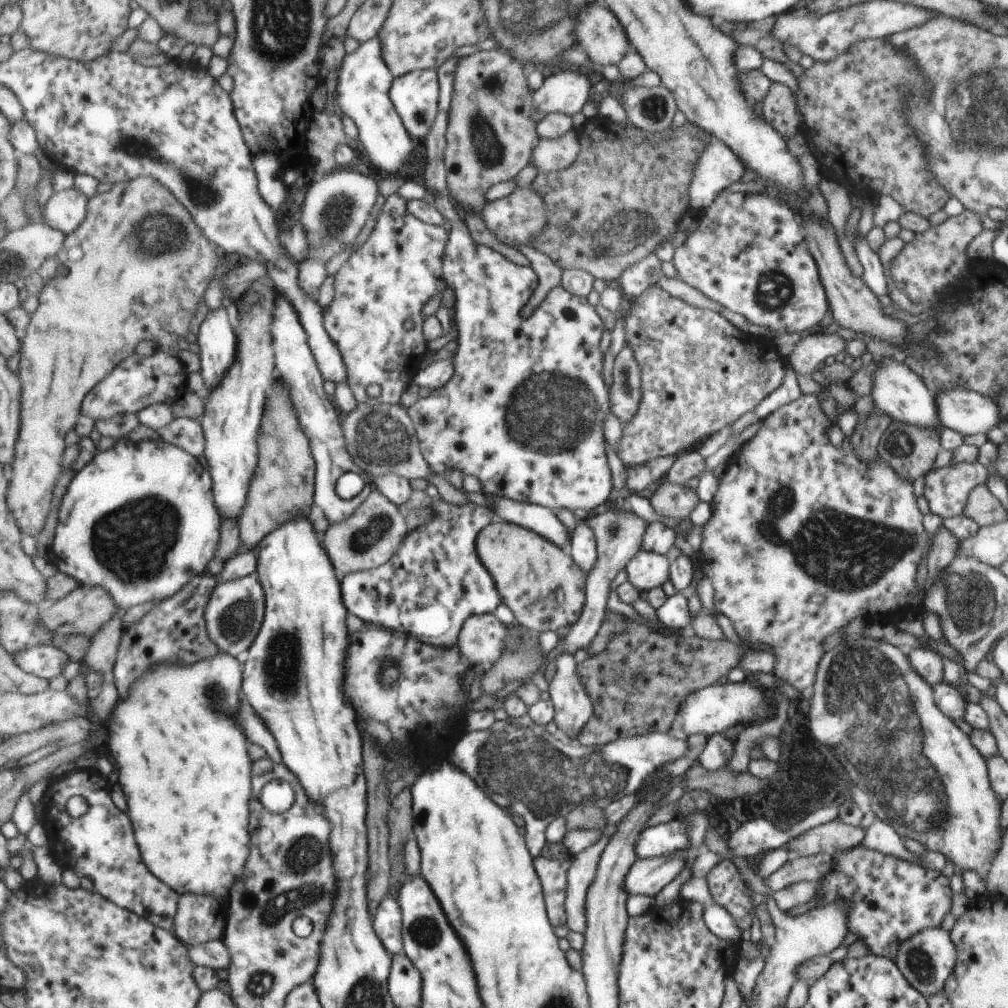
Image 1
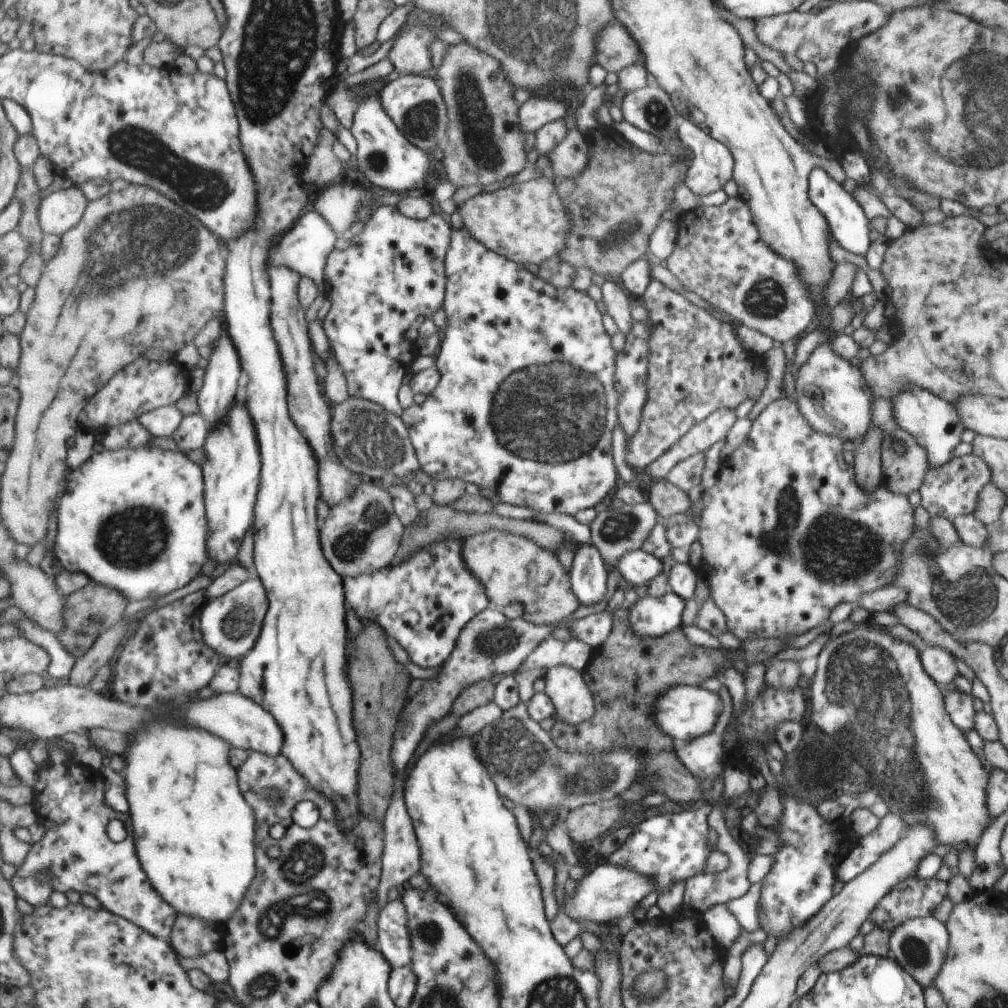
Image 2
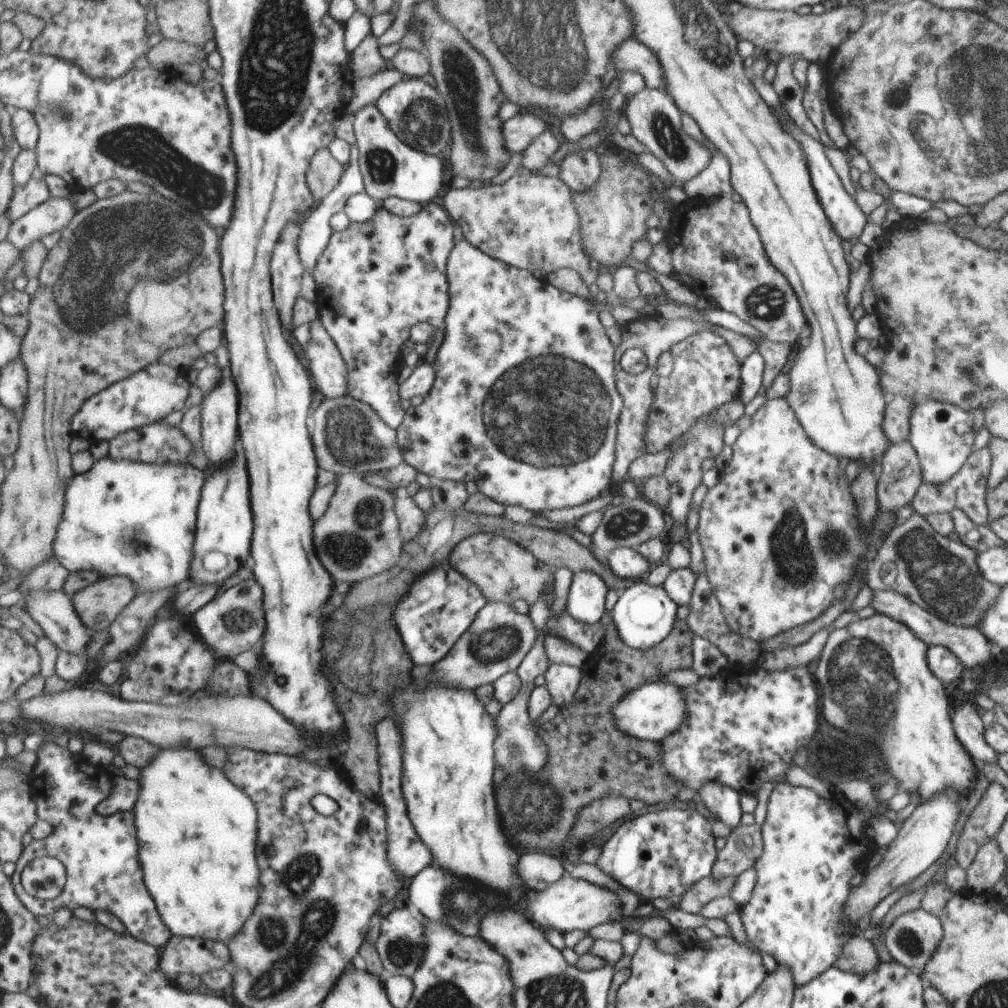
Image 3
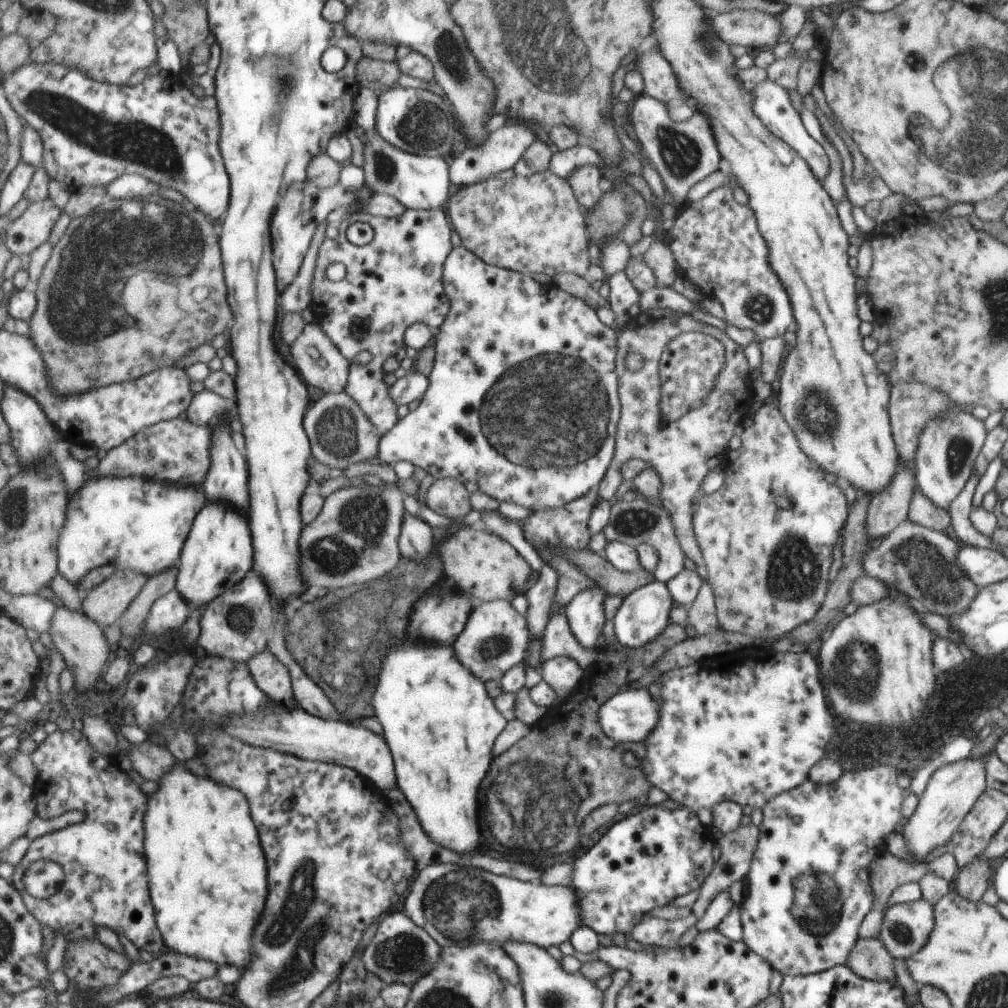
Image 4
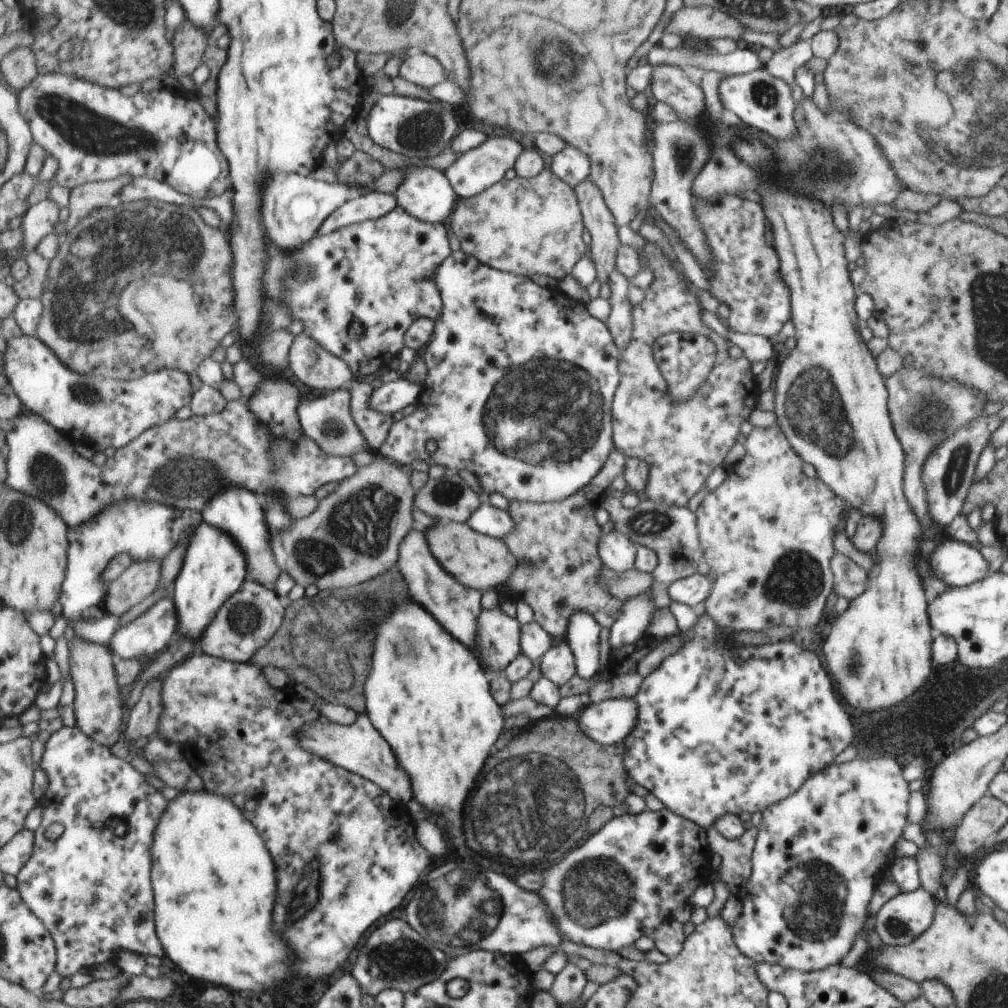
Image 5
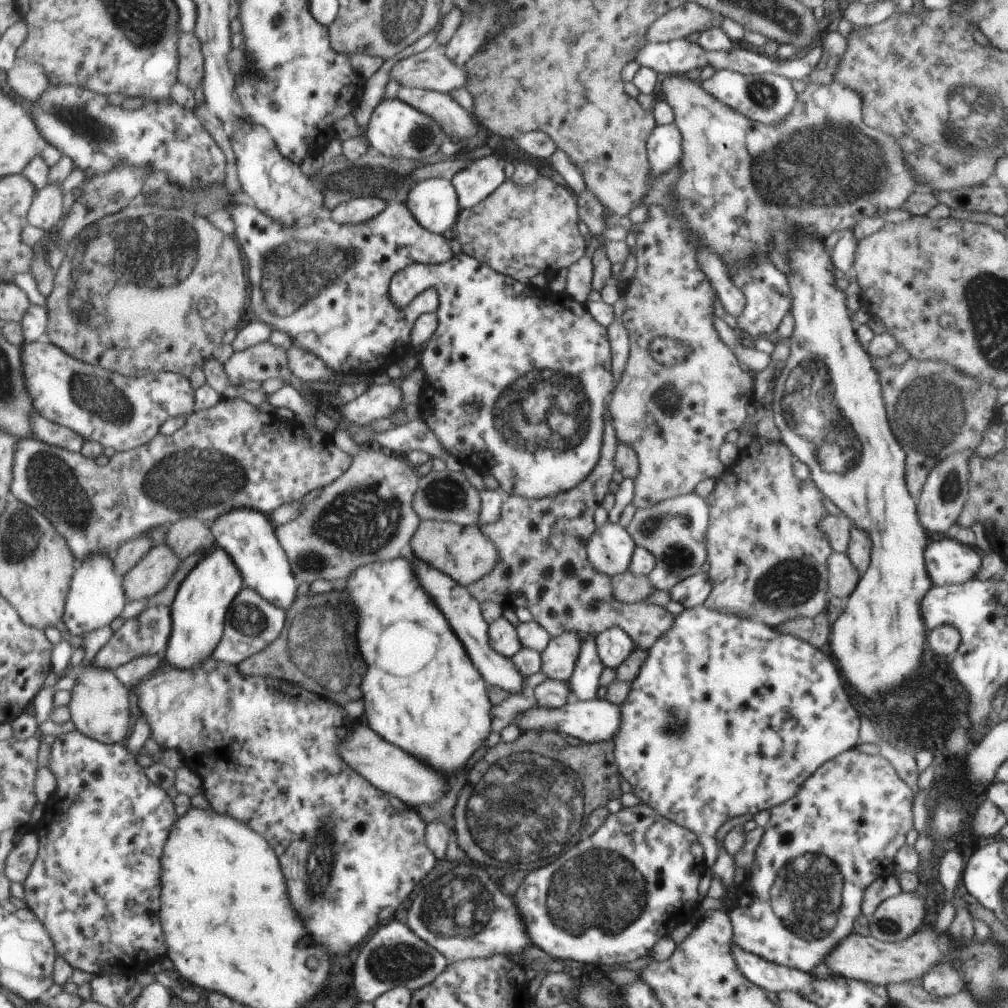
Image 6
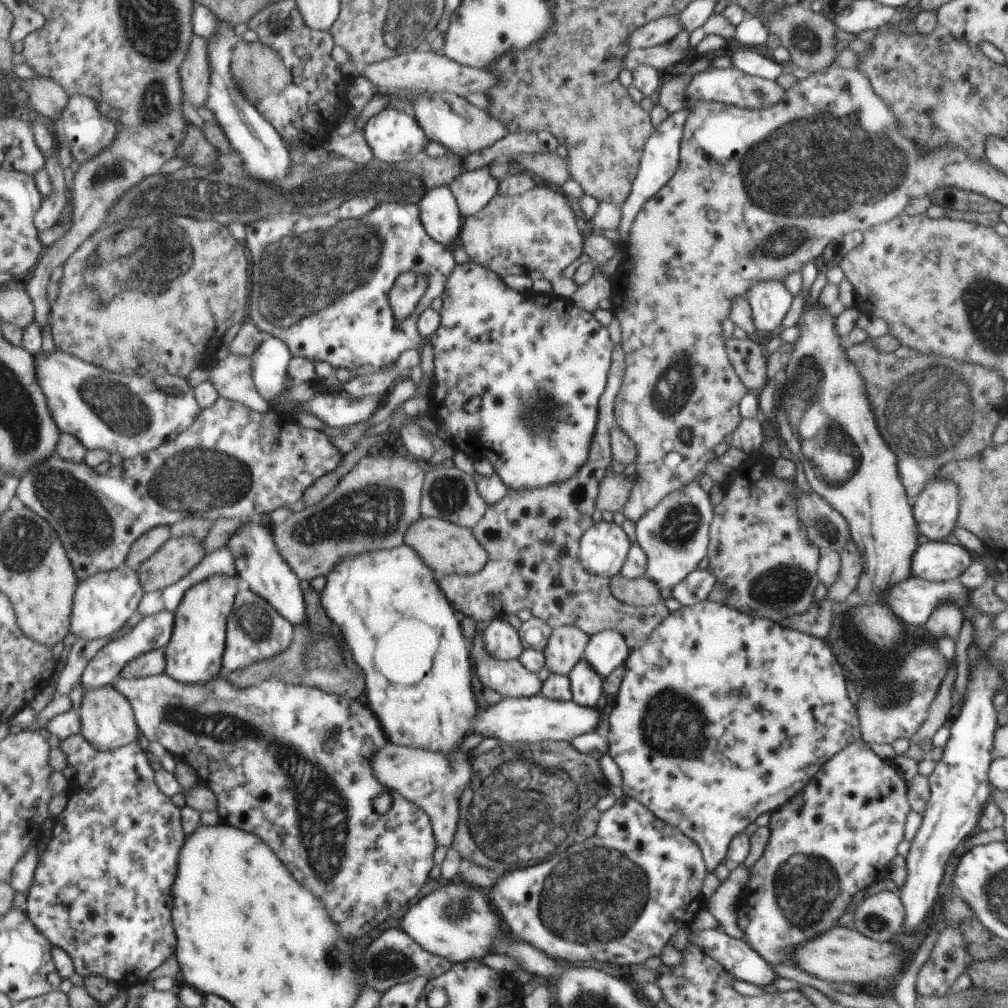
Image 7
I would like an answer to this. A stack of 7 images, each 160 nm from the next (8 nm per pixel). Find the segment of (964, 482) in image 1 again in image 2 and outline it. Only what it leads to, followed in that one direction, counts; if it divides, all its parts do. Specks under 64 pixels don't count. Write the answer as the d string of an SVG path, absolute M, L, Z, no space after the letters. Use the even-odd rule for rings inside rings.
M969 454L949 459L947 463L933 467L924 476L924 480L918 488L920 506L927 510L929 518L943 517L951 522L959 515L972 516L978 492L983 485L989 482L990 470L981 458Z

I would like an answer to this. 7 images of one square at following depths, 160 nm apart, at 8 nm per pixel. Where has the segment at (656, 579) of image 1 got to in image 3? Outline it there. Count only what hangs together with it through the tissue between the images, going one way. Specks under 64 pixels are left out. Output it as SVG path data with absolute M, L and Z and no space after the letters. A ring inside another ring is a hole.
M619 547L606 556L608 568L620 579L629 582L643 579L651 569L651 564L641 553L631 550L631 547Z

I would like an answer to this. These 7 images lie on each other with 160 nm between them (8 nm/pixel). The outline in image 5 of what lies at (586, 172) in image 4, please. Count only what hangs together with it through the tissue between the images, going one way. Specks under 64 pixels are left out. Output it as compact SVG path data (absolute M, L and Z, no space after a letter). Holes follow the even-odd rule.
M588 178L574 187L585 228L591 237L589 258L593 261L596 279L600 284L607 283L608 276L615 270L614 262L620 245L615 220L604 203L600 189Z

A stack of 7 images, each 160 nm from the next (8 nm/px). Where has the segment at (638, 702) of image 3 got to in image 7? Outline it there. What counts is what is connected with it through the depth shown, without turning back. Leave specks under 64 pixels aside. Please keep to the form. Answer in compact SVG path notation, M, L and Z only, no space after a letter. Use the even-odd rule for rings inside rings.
M539 695L513 698L506 697L499 704L479 710L473 733L479 733L484 738L497 737L500 745L516 742L567 741L575 736L593 731L602 720L596 707L578 705L573 700L556 701Z

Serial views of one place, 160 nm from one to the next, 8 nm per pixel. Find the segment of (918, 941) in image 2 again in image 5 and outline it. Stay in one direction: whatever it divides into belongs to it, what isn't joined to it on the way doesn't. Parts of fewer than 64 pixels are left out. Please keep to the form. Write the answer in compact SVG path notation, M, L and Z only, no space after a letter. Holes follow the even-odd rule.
M921 887L910 893L898 893L871 918L874 930L885 946L913 943L932 924L933 906L933 898Z

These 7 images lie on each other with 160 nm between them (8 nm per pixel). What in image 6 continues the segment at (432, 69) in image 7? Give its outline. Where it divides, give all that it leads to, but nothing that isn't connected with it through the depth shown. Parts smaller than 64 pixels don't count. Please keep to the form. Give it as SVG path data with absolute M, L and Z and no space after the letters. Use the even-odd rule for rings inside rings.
M435 44L422 53L400 60L392 70L392 78L401 86L450 93L468 84L468 72L460 69L446 55L446 47Z

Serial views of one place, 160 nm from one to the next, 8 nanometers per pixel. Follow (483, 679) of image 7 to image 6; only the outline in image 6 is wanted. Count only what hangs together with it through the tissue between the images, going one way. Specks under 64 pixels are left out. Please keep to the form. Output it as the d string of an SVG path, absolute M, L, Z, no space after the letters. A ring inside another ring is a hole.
M407 551L407 560L413 562L414 571L420 580L421 586L429 593L429 596L436 601L436 605L447 617L452 629L460 637L469 656L473 659L479 672L485 677L489 685L504 688L511 694L520 693L523 690L525 677L519 672L512 659L499 654L490 643L488 633L490 624L483 618L480 600L471 594L471 591L462 584L459 584L452 576L441 572L438 568L431 566L427 561L416 558Z

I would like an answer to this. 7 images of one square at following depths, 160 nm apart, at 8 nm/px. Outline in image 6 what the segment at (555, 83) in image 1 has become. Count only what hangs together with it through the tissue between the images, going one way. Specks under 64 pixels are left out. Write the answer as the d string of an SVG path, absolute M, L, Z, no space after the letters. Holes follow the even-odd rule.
M493 153L476 159L471 162L467 162L466 167L460 170L453 178L452 183L456 185L457 192L460 197L460 205L463 209L475 206L483 199L486 199L492 192L495 192L499 186L505 181L509 180L505 178L505 163L511 158L507 158L500 153Z

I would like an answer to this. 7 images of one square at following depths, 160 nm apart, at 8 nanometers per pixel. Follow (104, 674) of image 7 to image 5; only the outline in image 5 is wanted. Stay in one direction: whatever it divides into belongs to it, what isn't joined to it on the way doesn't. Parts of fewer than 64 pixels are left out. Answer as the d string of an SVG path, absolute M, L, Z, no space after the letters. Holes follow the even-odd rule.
M167 596L155 603L138 619L121 627L113 636L110 646L115 658L138 659L145 656L155 656L169 646L172 638L179 632L179 619L176 604L172 596Z

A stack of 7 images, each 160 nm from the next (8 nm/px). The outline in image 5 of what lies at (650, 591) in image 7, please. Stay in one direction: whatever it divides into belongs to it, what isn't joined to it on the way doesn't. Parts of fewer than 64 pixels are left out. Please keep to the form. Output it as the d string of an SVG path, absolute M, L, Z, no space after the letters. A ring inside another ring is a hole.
M633 567L625 572L615 573L605 570L601 575L601 584L606 585L608 591L624 602L632 596L644 593L652 588L652 576Z

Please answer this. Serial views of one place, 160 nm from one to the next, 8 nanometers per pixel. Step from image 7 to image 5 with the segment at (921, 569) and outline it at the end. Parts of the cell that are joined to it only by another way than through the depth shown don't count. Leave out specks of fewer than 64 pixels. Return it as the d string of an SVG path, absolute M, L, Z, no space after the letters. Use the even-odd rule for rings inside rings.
M949 540L939 544L925 562L930 573L949 587L962 587L984 579L989 573L988 562L977 545Z

